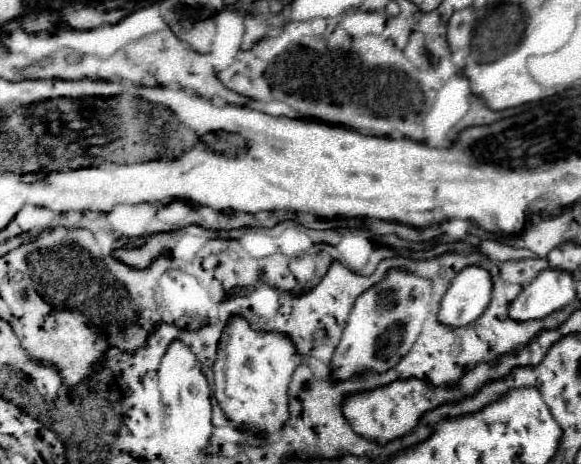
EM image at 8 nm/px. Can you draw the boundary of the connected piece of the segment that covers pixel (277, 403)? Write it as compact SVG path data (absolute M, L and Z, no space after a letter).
M233 316L219 342L217 362L213 366L213 396L225 416L235 422L245 436L265 440L289 420L287 386L299 362L301 356L285 334L255 332L247 320Z

